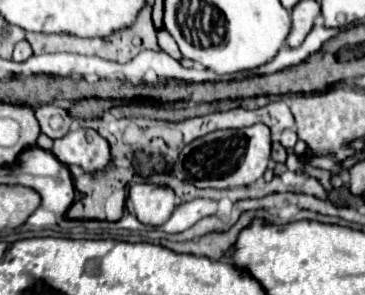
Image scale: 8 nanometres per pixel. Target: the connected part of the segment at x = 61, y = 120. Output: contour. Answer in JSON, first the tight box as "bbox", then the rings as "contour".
{"bbox":[34,104,72,138],"contour":[[[42,104],[34,110],[36,114],[36,120],[38,120],[38,126],[40,130],[50,136],[50,138],[60,138],[68,132],[68,126],[72,122],[70,114],[64,110],[64,108],[58,108],[58,106],[50,106],[50,104]]]}

